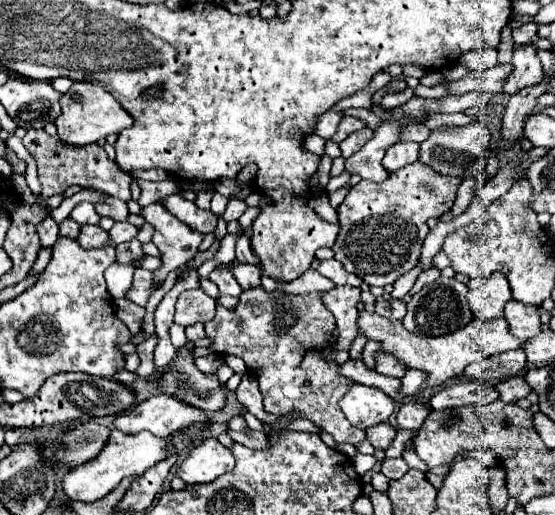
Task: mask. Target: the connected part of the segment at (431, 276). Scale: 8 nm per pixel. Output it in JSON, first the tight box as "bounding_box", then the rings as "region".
{"bounding_box":[409,268,441,296],"region":[[[432,268],[426,271],[423,271],[417,278],[415,284],[409,291],[409,294],[412,296],[419,292],[423,286],[426,286],[427,284],[430,284],[431,282],[435,281],[435,278],[438,278],[441,274],[441,271]]]}

